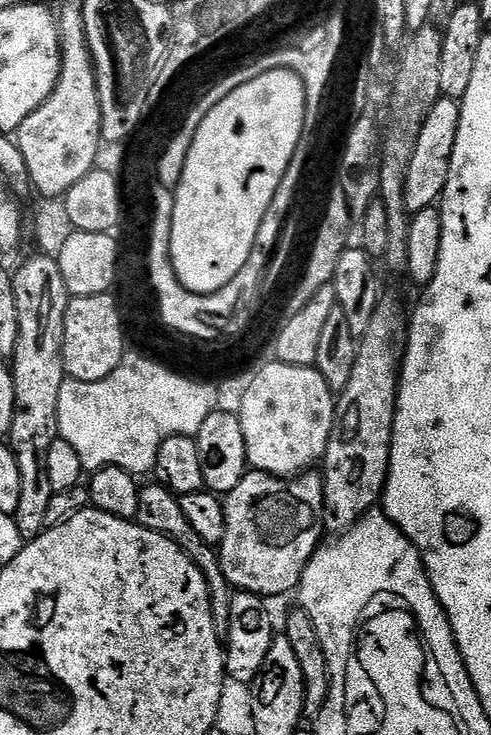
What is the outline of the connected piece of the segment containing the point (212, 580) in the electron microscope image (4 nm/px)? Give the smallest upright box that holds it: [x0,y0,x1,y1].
[134,482,232,622]

